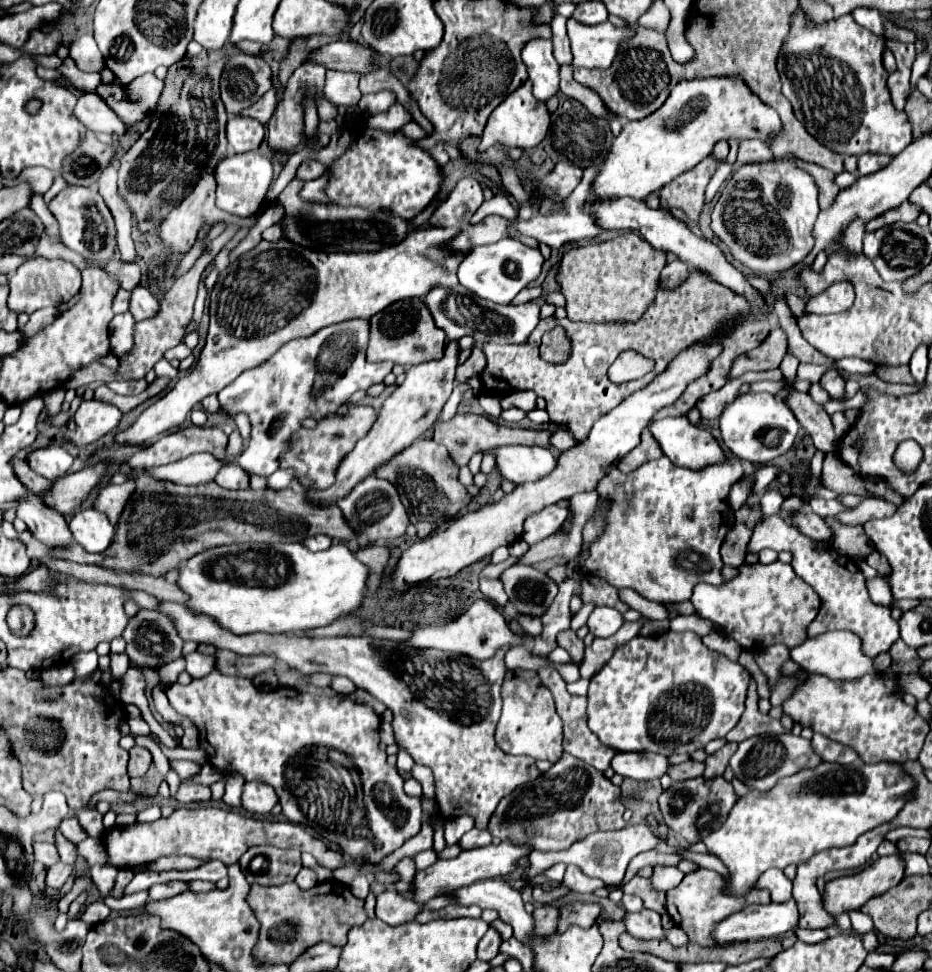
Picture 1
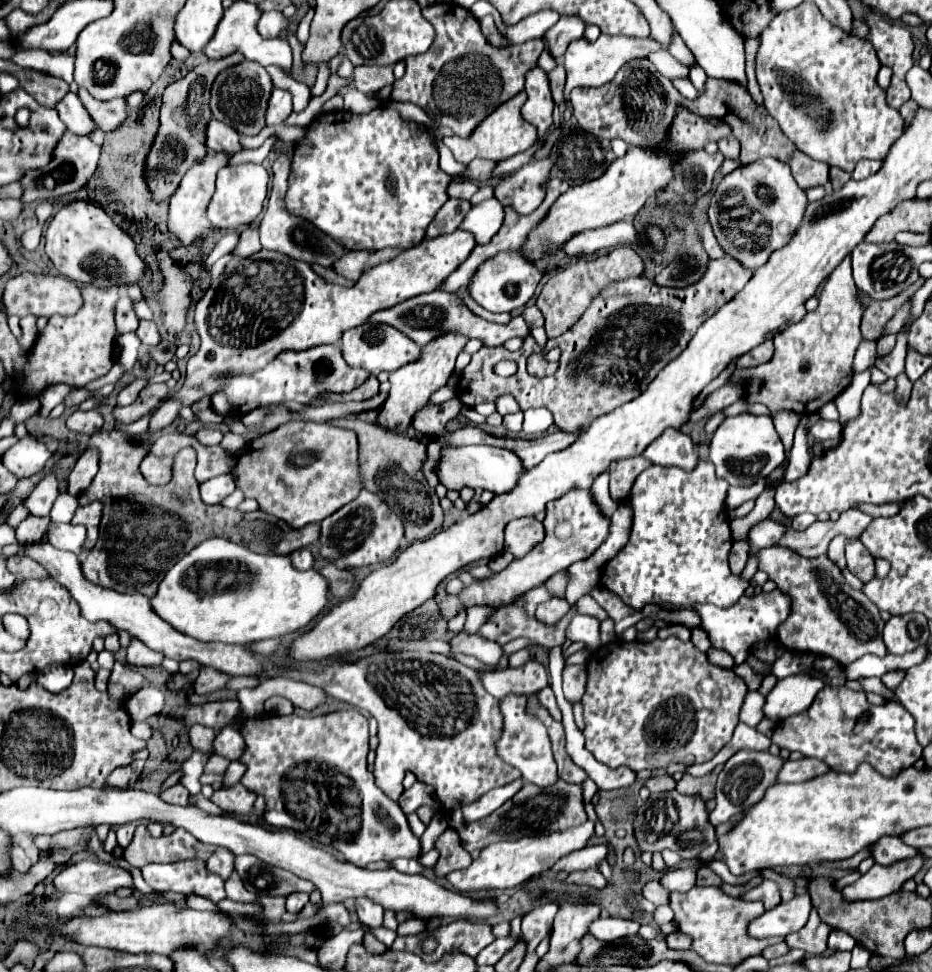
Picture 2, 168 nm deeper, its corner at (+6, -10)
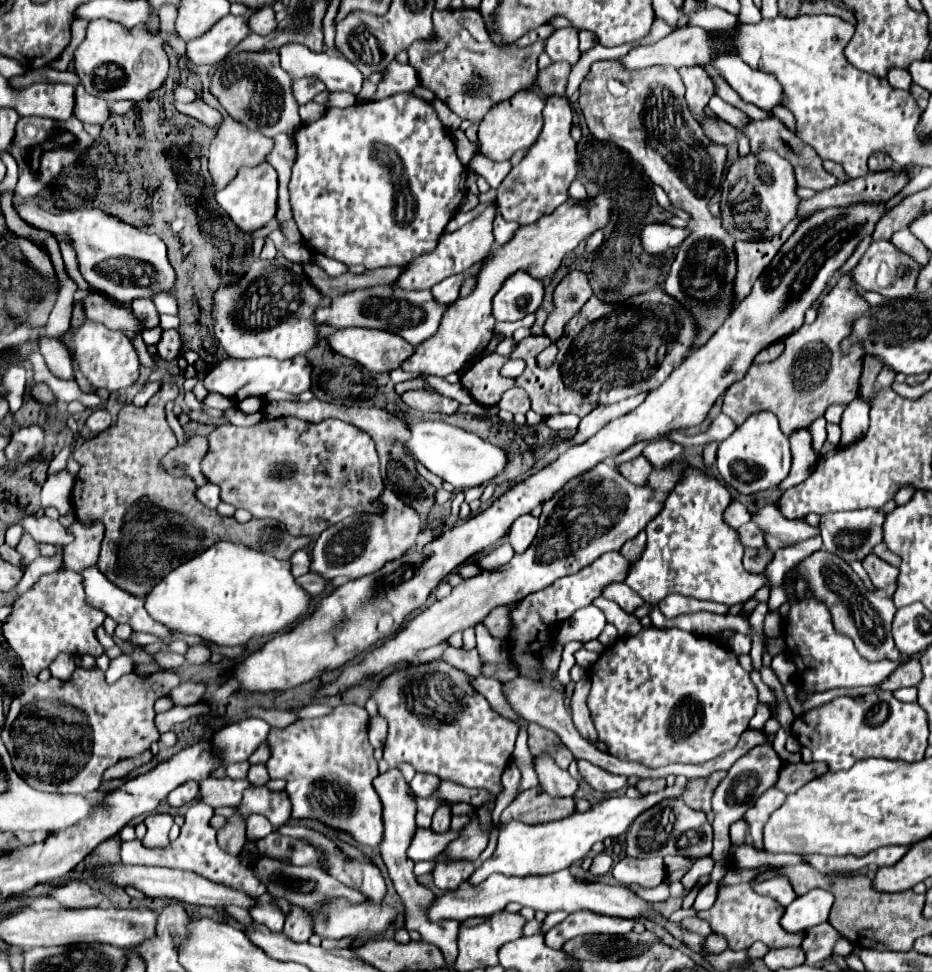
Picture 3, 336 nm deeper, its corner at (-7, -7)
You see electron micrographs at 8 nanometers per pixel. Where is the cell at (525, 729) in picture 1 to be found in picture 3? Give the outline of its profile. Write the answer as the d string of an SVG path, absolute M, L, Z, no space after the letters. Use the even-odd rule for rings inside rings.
M542 752L534 758L534 770L538 774L540 786L550 796L574 796L578 790L578 782L568 774L568 770L562 770L548 752Z

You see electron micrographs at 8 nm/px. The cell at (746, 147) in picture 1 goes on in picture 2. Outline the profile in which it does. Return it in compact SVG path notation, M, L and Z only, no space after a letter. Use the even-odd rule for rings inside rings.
M733 135L719 139L719 141L717 141L717 147L719 147L719 151L721 151L727 159L739 159L739 141L737 141Z

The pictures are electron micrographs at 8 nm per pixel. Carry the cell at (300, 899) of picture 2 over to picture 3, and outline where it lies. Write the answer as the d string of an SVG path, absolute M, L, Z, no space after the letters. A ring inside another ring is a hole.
M292 906L292 912L286 918L284 934L296 942L306 942L312 936L312 916L308 916L306 908Z

